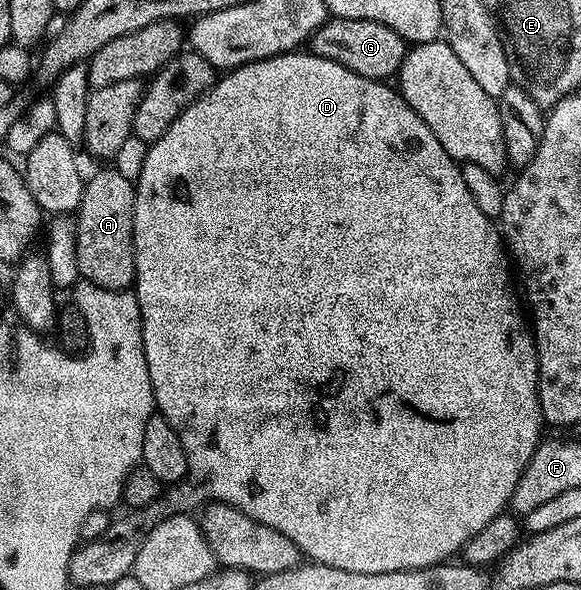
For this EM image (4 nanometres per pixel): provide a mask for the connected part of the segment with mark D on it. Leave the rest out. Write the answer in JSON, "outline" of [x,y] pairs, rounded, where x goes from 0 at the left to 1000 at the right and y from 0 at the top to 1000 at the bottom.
{"outline":[[[508,86],[508,88],[504,88],[504,90],[485,90],[485,92],[484,92],[484,93],[482,93],[482,95],[478,95],[478,97],[463,97],[463,98],[461,98],[461,100],[454,100],[454,102],[453,102],[453,103],[435,103],[435,105],[434,105],[434,107],[427,107],[427,108],[425,108],[425,110],[417,110],[417,112],[415,112],[415,114],[411,114],[411,115],[410,115],[410,117],[399,117],[399,119],[394,119],[394,122],[391,122],[391,124],[389,124],[389,125],[387,125],[387,127],[382,127],[382,129],[377,129],[377,131],[375,131],[375,132],[373,132],[373,136],[370,136],[370,139],[368,139],[368,146],[365,146],[365,149],[361,149],[361,151],[360,151],[360,154],[356,154],[356,158],[351,158],[351,159],[348,159],[348,163],[346,163],[346,164],[343,164],[343,166],[341,166],[341,169],[339,169],[339,171],[332,171],[332,173],[330,173],[330,176],[327,176],[327,178],[324,178],[324,180],[322,180],[322,181],[320,181],[320,185],[318,185],[318,188],[317,188],[317,190],[315,190],[315,192],[312,192],[312,193],[310,193],[310,197],[308,197],[308,198],[305,198],[305,200],[303,200],[303,203],[299,203],[299,205],[298,205],[298,208],[296,208],[296,210],[293,210],[293,214],[291,214],[291,215],[289,215],[289,222],[282,222],[282,229],[281,229],[281,231],[279,231],[279,232],[277,232],[277,234],[275,234],[275,236],[269,236],[269,237],[267,237],[267,239],[263,239],[263,242],[262,242],[262,244],[260,244],[260,246],[258,246],[258,247],[256,247],[256,251],[253,251],[253,256],[251,256],[251,268],[250,268],[250,269],[248,269],[248,283],[246,283],[246,285],[244,285],[244,286],[239,286],[239,288],[236,288],[236,293],[234,293],[234,312],[232,312],[232,317],[231,317],[231,481],[229,481],[229,485],[227,485],[227,493],[229,493],[229,497],[231,497],[231,498],[234,498],[234,500],[236,500],[236,503],[238,503],[238,519],[239,519],[239,520],[241,520],[241,534],[243,534],[243,536],[244,536],[244,573],[246,573],[246,575],[248,575],[248,602],[250,602],[250,603],[251,603],[251,607],[253,607],[253,608],[255,608],[255,636],[256,636],[256,637],[258,637],[258,647],[260,647],[260,649],[262,649],[262,663],[263,663],[263,664],[265,664],[265,685],[267,685],[267,688],[269,688],[269,693],[270,693],[270,698],[272,698],[272,700],[274,700],[274,702],[275,702],[275,703],[277,703],[277,705],[279,705],[279,707],[281,707],[281,710],[282,710],[282,712],[286,712],[286,714],[287,714],[287,717],[289,717],[289,719],[291,719],[291,720],[293,720],[293,722],[294,722],[294,724],[296,724],[296,731],[303,731],[303,737],[310,737],[310,751],[317,751],[317,771],[318,771],[318,773],[320,773],[320,776],[322,776],[322,778],[324,778],[324,792],[325,792],[325,793],[327,793],[327,800],[325,800],[325,807],[327,807],[327,808],[329,808],[329,810],[332,810],[332,808],[336,808],[336,812],[337,812],[337,814],[341,814],[341,815],[343,815],[343,819],[344,819],[344,820],[348,820],[348,822],[349,822],[349,825],[351,825],[351,827],[355,827],[355,829],[356,829],[356,832],[358,832],[358,834],[361,834],[361,836],[363,836],[363,839],[365,839],[365,841],[368,841],[368,842],[363,842],[363,844],[367,844],[367,847],[368,847],[368,849],[370,849],[370,851],[375,851],[375,853],[380,853],[380,854],[384,854],[384,856],[398,856],[398,858],[399,858],[399,859],[406,859],[406,861],[408,861],[408,863],[411,863],[411,864],[413,864],[413,866],[420,866],[420,873],[427,873],[427,875],[429,875],[429,876],[432,876],[432,878],[434,878],[434,881],[437,881],[437,883],[439,883],[439,885],[441,885],[441,886],[454,886],[454,893],[468,893],[468,895],[470,895],[470,897],[473,897],[473,898],[475,898],[475,900],[482,900],[482,907],[496,907],[496,914],[503,914],[503,920],[509,920],[509,927],[511,927],[511,929],[513,929],[513,931],[515,931],[515,932],[516,932],[516,936],[518,936],[518,937],[522,937],[522,941],[525,941],[525,942],[527,942],[527,944],[528,944],[528,946],[532,946],[532,949],[534,949],[534,951],[535,951],[535,953],[540,953],[540,954],[546,954],[546,956],[551,956],[551,958],[563,958],[563,959],[565,959],[565,961],[578,961],[578,963],[580,963],[580,964],[583,964],[583,966],[585,966],[585,968],[613,968],[613,969],[614,969],[614,971],[673,971],[673,969],[675,969],[675,968],[695,968],[695,966],[697,966],[697,964],[733,964],[733,963],[735,963],[735,961],[738,961],[738,959],[740,959],[740,958],[757,958],[757,956],[762,956],[762,954],[768,954],[768,953],[773,953],[773,951],[775,951],[775,949],[776,949],[776,946],[780,946],[780,944],[775,944],[775,942],[778,942],[778,941],[780,941],[780,937],[781,937],[781,942],[783,942],[783,939],[787,939],[787,937],[788,937],[788,936],[790,936],[790,934],[793,934],[793,932],[795,932],[795,929],[797,929],[797,927],[799,927],[799,920],[806,920],[806,914],[812,914],[812,907],[819,907],[819,900],[826,900],[826,898],[828,898],[828,897],[830,897],[830,895],[831,895],[831,893],[833,893],[833,892],[836,892],[836,890],[838,890],[838,888],[840,888],[840,886],[847,886],[847,880],[854,880],[854,878],[855,878],[855,876],[857,876],[857,875],[859,875],[859,873],[861,873],[861,871],[864,871],[864,868],[866,868],[866,866],[867,866],[867,864],[869,864],[869,863],[871,863],[871,861],[873,861],[873,858],[876,858],[876,853],[878,853],[878,841],[880,841],[880,839],[881,839],[881,832],[888,832],[888,819],[895,819],[895,805],[897,805],[897,803],[898,803],[898,800],[900,800],[900,798],[902,798],[902,792],[904,792],[904,790],[905,790],[905,788],[907,788],[907,786],[909,786],[909,785],[910,785],[910,783],[912,783],[912,780],[914,780],[914,778],[916,778],[916,771],[917,771],[917,769],[919,769],[919,766],[923,766],[923,763],[926,763],[926,758],[928,758],[928,753],[929,753],[929,742],[931,742],[931,741],[933,741],[933,739],[935,739],[935,736],[933,736],[933,737],[931,737],[931,734],[933,734],[933,727],[935,727],[935,729],[936,729],[936,715],[935,715],[935,710],[933,710],[933,692],[931,692],[931,690],[929,690],[929,676],[928,676],[928,675],[926,675],[926,597],[924,597],[924,595],[923,595],[923,588],[921,588],[921,586],[919,586],[919,568],[917,568],[917,563],[916,563],[916,558],[914,558],[914,553],[912,553],[912,551],[910,551],[910,549],[909,549],[909,537],[907,537],[907,532],[905,532],[905,537],[904,537],[904,534],[902,534],[902,532],[898,532],[898,524],[897,524],[897,520],[895,520],[895,519],[892,519],[892,503],[890,503],[890,500],[888,500],[888,498],[885,498],[885,483],[883,483],[883,480],[881,480],[881,478],[878,478],[878,463],[880,463],[880,469],[881,469],[881,442],[880,442],[880,437],[878,437],[878,436],[876,436],[876,434],[874,434],[874,424],[873,424],[873,420],[871,420],[871,417],[869,417],[869,414],[867,414],[867,408],[866,408],[866,403],[864,403],[864,402],[862,402],[862,400],[861,400],[861,388],[859,388],[859,383],[857,383],[857,381],[855,381],[855,380],[852,380],[852,376],[850,376],[850,375],[849,375],[849,373],[845,373],[845,369],[842,369],[842,368],[836,368],[836,366],[835,366],[835,364],[833,364],[833,358],[826,358],[826,351],[819,351],[819,344],[818,344],[818,341],[816,341],[816,339],[812,339],[812,329],[811,329],[811,327],[809,327],[809,325],[807,325],[807,324],[806,324],[806,317],[804,317],[804,314],[800,314],[800,310],[799,310],[799,297],[797,297],[797,295],[795,295],[795,280],[793,280],[793,278],[790,278],[790,275],[787,275],[787,273],[783,273],[783,271],[781,271],[781,268],[778,268],[778,266],[775,266],[775,264],[773,264],[773,263],[771,263],[771,256],[764,256],[764,249],[757,249],[757,236],[750,236],[750,229],[744,229],[744,222],[742,222],[742,220],[740,220],[740,217],[738,217],[738,215],[735,215],[735,214],[733,214],[733,210],[731,210],[731,208],[730,208],[730,202],[723,202],[723,195],[716,195],[716,188],[709,188],[709,181],[707,181],[707,180],[706,180],[706,178],[704,178],[704,176],[702,176],[702,173],[699,173],[699,169],[697,169],[697,168],[694,168],[694,166],[692,166],[692,159],[690,159],[690,156],[687,156],[687,153],[685,153],[685,151],[683,151],[683,149],[678,149],[678,147],[673,147],[673,151],[670,151],[670,147],[668,147],[668,146],[670,146],[670,142],[664,142],[664,141],[659,141],[659,139],[654,139],[654,137],[642,137],[642,136],[640,136],[640,134],[633,134],[633,132],[632,132],[632,131],[628,131],[628,129],[627,129],[627,127],[613,127],[613,125],[611,125],[611,124],[608,124],[608,120],[606,120],[606,119],[602,119],[602,117],[601,117],[601,115],[599,115],[599,114],[592,114],[592,112],[590,112],[590,110],[587,110],[587,108],[585,108],[585,107],[578,107],[578,105],[577,105],[577,103],[573,103],[573,102],[571,102],[571,100],[558,100],[558,98],[556,98],[556,97],[547,97],[547,95],[544,95],[544,93],[542,93],[542,90],[537,90],[537,88],[532,88],[532,86]]]}

